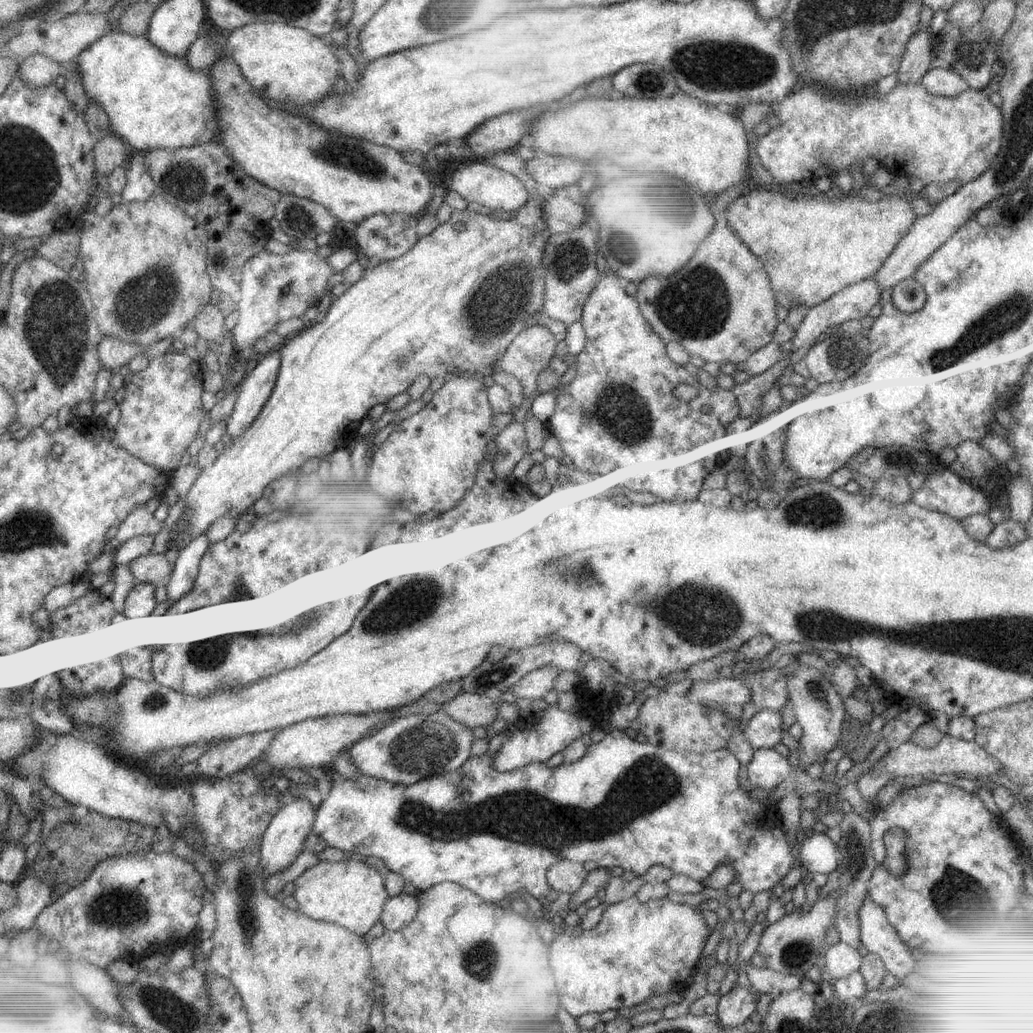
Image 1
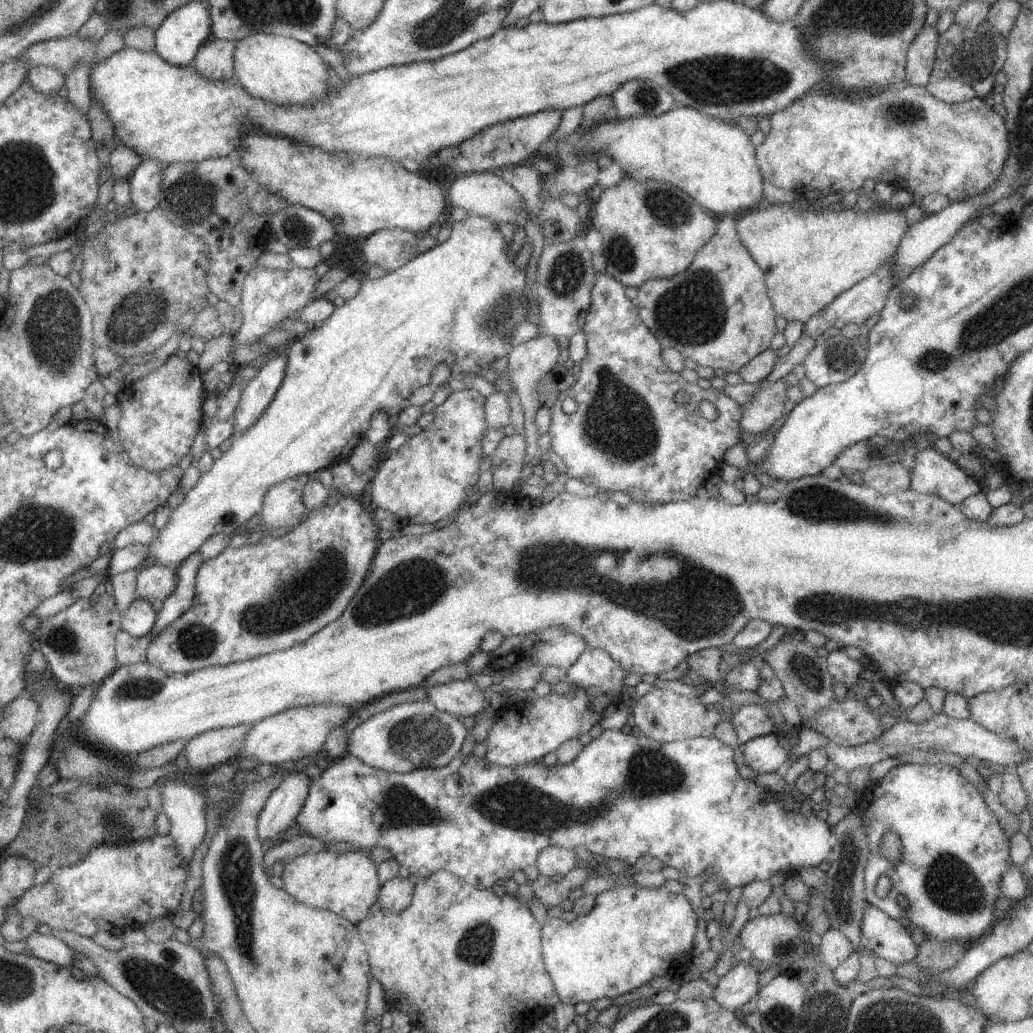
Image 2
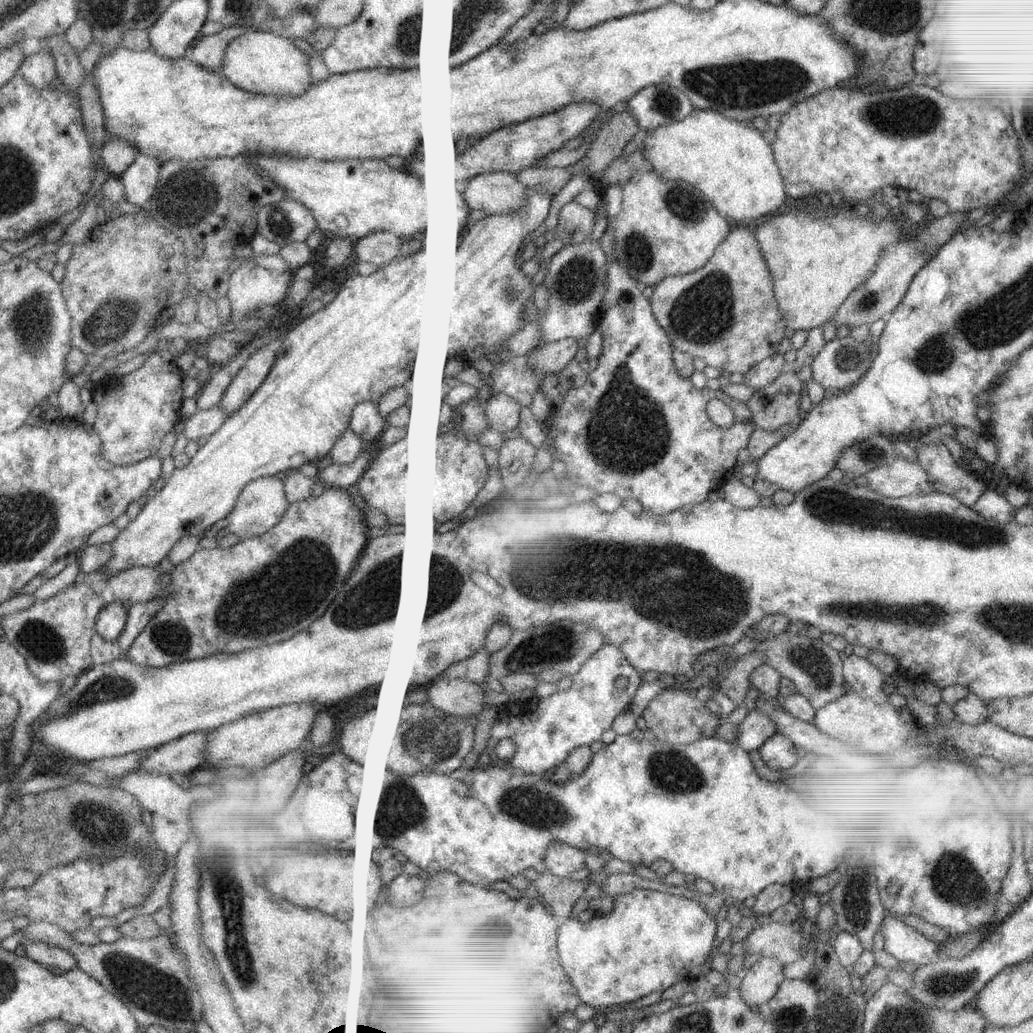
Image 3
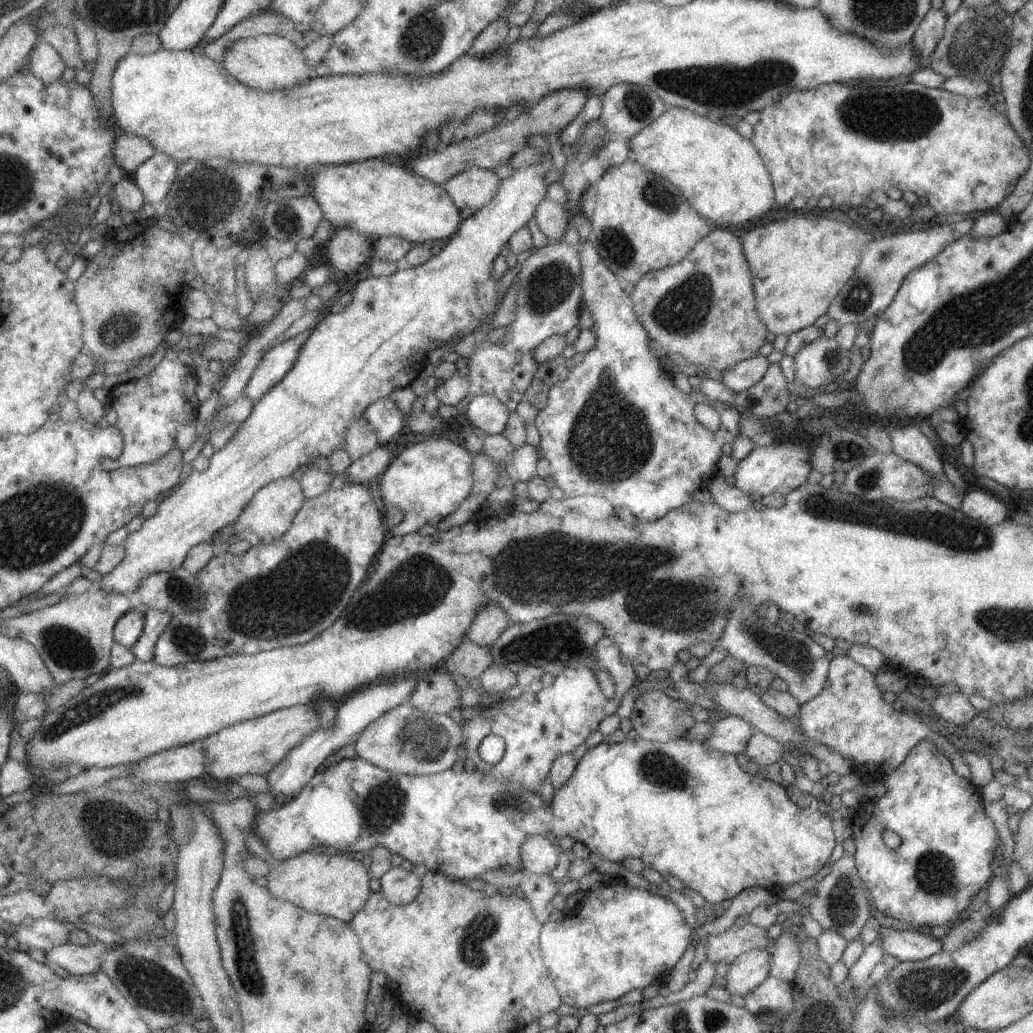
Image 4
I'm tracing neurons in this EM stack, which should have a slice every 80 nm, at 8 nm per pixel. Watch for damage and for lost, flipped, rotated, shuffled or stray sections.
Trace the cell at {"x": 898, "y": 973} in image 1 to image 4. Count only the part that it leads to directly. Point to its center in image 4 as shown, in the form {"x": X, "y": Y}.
{"x": 908, "y": 946}

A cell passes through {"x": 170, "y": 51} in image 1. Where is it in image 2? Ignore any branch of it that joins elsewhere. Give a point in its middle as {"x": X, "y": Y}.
{"x": 179, "y": 40}

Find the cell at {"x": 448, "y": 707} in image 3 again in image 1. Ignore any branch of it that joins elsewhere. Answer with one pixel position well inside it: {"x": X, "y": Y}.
{"x": 473, "y": 710}

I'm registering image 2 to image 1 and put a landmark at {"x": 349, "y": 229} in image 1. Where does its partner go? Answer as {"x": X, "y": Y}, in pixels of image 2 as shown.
{"x": 353, "y": 242}

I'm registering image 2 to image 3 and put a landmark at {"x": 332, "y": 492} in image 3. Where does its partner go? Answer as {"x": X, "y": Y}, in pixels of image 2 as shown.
{"x": 348, "y": 493}

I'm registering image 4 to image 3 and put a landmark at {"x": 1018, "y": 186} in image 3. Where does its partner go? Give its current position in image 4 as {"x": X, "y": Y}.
{"x": 1012, "y": 185}

